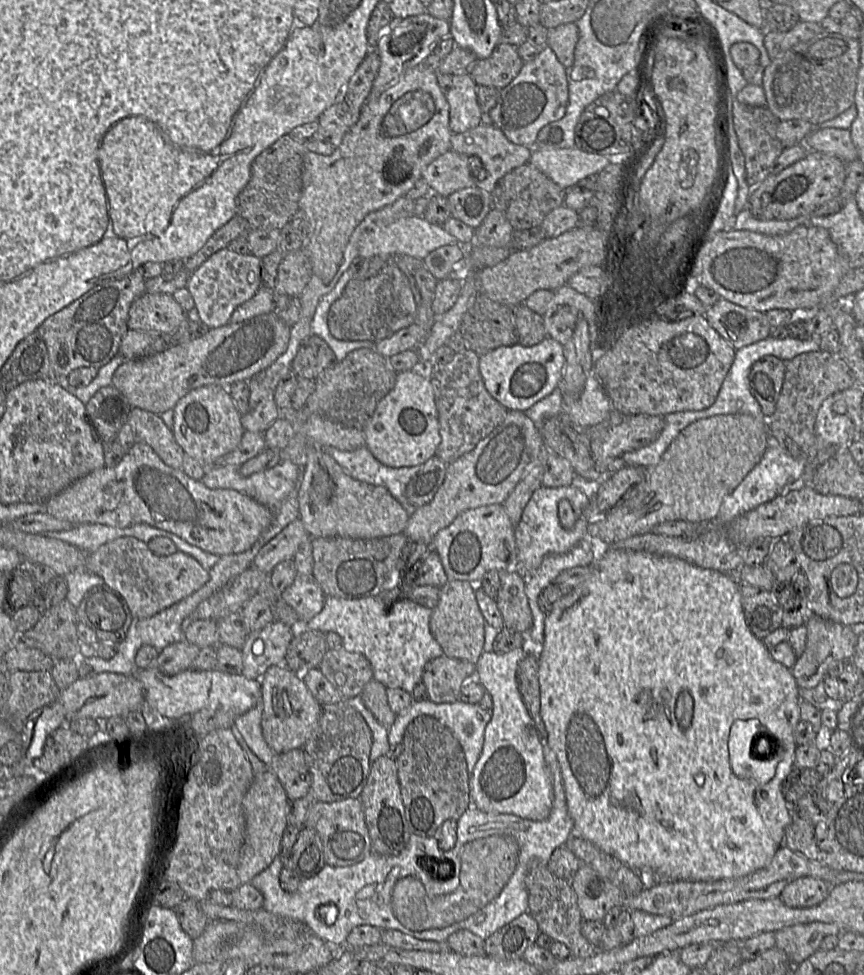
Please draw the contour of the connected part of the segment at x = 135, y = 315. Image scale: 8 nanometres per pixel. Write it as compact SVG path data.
M144 293L129 309L128 328L172 334L187 320L187 312L171 294Z

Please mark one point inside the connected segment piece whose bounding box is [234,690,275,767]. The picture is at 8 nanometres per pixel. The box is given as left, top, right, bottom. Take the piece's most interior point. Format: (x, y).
(248, 725)

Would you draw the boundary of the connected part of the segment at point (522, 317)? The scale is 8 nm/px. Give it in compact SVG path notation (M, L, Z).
M524 303L512 307L518 343L525 347L534 346L547 337L543 318Z

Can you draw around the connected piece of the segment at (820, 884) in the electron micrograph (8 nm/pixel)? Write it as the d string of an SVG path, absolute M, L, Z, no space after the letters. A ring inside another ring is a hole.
M800 877L785 886L780 898L792 908L809 908L823 902L831 889L826 881L812 877Z

